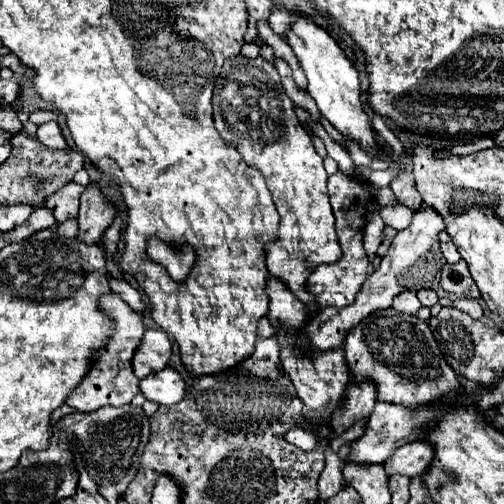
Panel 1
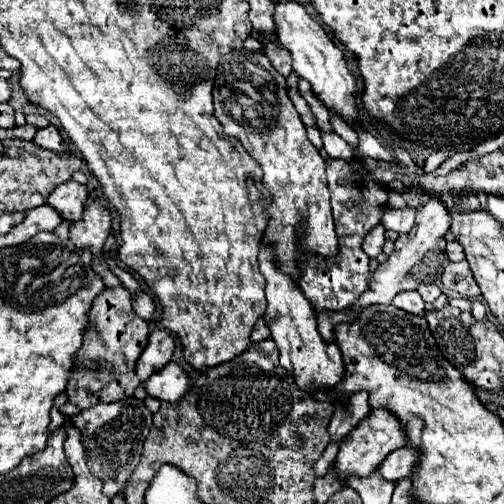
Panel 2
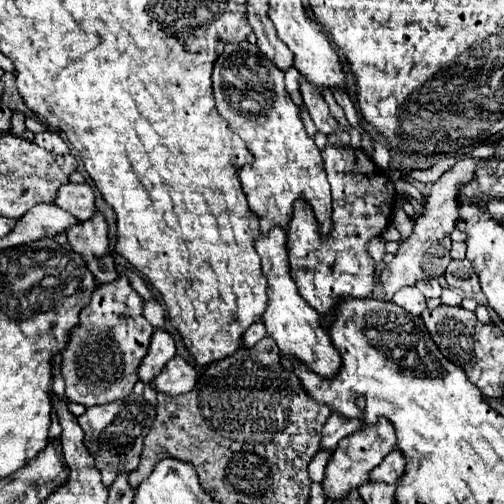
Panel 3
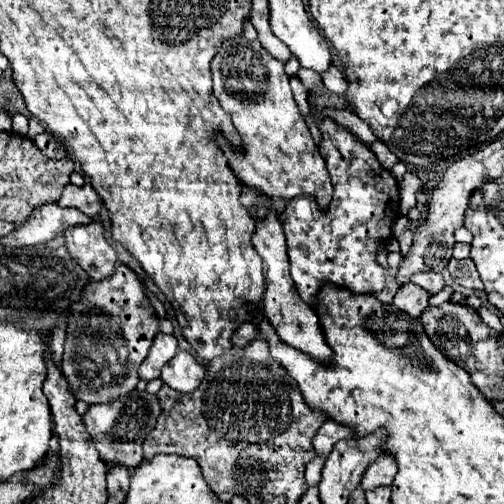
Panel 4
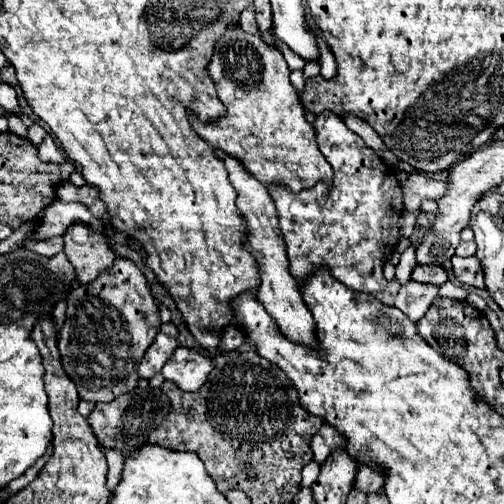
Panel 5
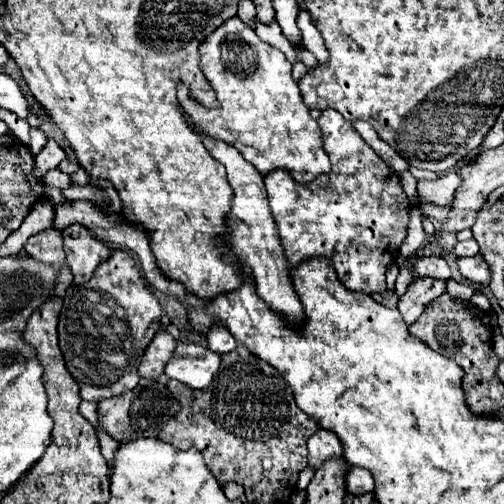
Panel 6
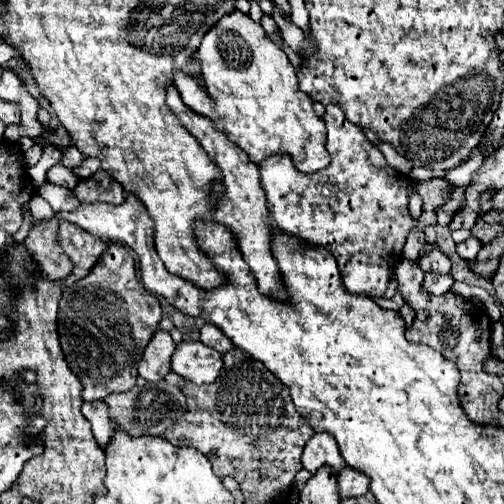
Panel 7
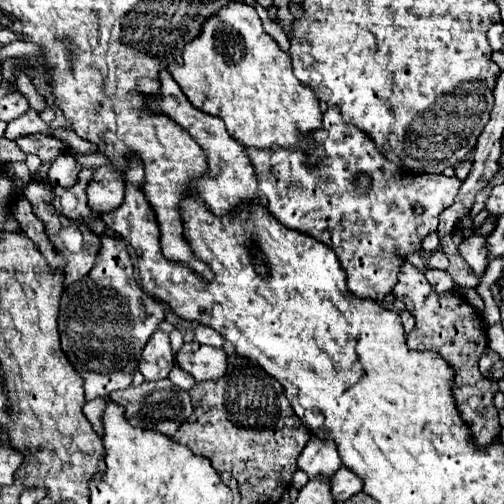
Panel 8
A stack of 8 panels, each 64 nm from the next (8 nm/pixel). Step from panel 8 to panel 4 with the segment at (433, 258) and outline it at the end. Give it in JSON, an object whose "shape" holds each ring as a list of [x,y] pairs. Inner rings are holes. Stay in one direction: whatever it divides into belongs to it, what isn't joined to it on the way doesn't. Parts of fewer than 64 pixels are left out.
{"shape":[[[432,268],[412,274],[412,276],[410,276],[410,282],[414,282],[414,284],[422,286],[422,288],[424,288],[424,290],[428,290],[430,294],[440,292],[440,290],[442,290],[442,286],[444,286],[444,278],[442,278],[442,274],[440,274],[440,272],[436,272],[436,270],[432,270]]]}

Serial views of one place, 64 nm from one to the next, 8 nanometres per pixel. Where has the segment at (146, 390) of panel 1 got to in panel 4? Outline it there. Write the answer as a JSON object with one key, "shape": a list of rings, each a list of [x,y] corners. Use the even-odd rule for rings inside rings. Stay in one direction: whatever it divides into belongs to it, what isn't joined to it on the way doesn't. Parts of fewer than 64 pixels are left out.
{"shape":[[[178,350],[176,356],[164,364],[162,368],[162,382],[178,392],[194,392],[204,380],[204,364],[198,362],[192,354]]]}

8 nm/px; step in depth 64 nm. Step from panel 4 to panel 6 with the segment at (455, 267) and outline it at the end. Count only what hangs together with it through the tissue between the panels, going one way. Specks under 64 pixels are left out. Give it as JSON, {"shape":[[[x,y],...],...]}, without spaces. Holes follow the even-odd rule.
{"shape":[[[476,254],[472,258],[458,258],[458,268],[460,268],[462,276],[466,276],[468,280],[488,286],[490,272],[488,272],[488,262],[484,260],[484,256]]]}

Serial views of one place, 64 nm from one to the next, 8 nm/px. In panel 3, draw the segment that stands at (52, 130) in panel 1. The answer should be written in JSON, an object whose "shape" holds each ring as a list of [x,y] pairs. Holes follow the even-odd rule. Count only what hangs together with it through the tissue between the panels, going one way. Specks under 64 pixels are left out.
{"shape":[[[46,130],[46,132],[40,132],[34,136],[34,142],[40,144],[42,148],[46,148],[48,152],[58,152],[58,154],[66,154],[68,152],[68,146],[66,142],[52,130]]]}

